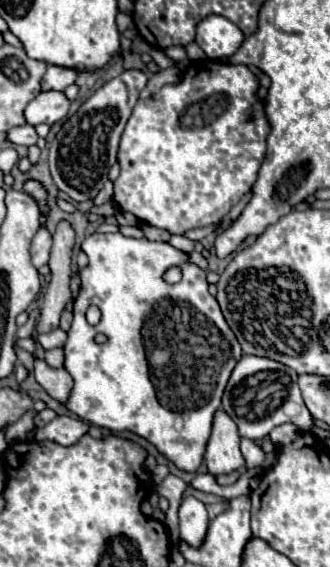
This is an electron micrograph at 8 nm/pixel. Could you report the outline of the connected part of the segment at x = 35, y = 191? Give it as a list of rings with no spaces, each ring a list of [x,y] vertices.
[[[27,178],[27,180],[23,182],[23,190],[37,202],[39,212],[41,212],[39,222],[41,222],[41,226],[45,228],[45,224],[47,224],[47,216],[49,216],[49,204],[47,204],[49,194],[47,194],[47,190],[43,188],[43,184],[41,184],[39,180],[33,180],[33,178]]]

